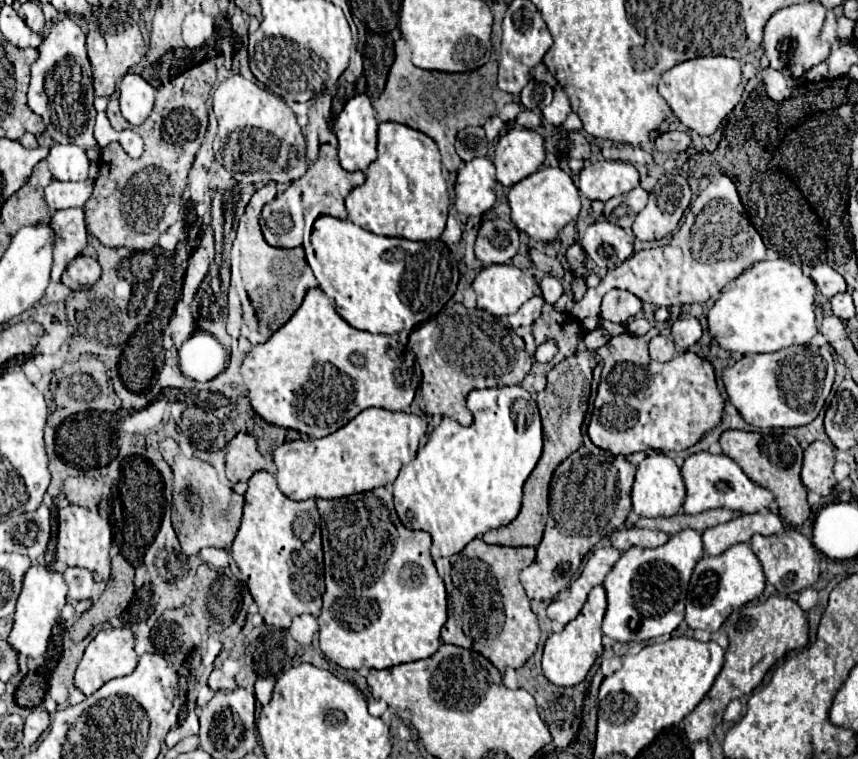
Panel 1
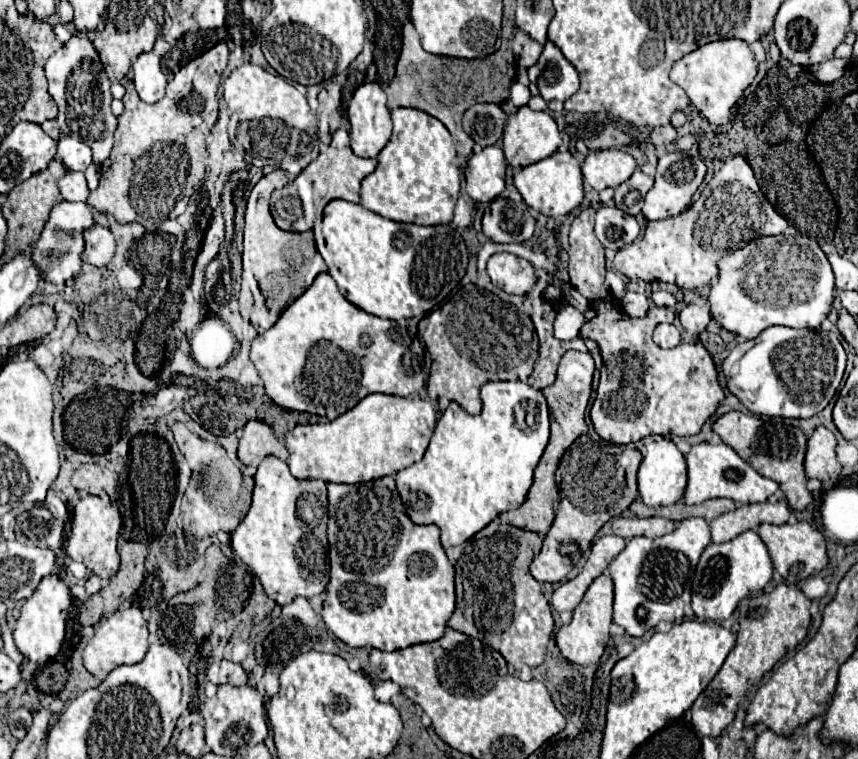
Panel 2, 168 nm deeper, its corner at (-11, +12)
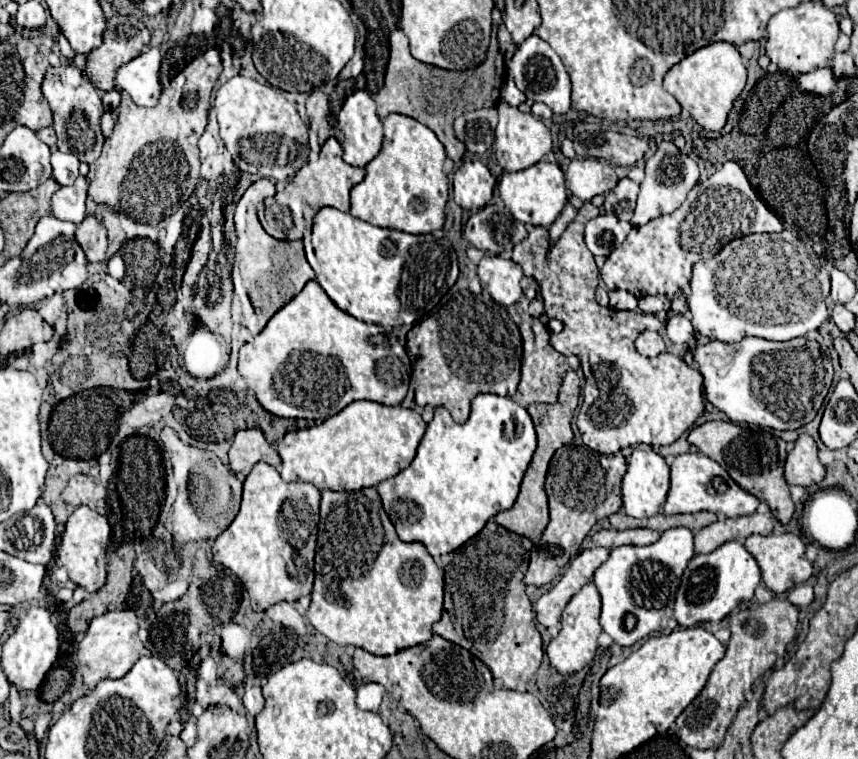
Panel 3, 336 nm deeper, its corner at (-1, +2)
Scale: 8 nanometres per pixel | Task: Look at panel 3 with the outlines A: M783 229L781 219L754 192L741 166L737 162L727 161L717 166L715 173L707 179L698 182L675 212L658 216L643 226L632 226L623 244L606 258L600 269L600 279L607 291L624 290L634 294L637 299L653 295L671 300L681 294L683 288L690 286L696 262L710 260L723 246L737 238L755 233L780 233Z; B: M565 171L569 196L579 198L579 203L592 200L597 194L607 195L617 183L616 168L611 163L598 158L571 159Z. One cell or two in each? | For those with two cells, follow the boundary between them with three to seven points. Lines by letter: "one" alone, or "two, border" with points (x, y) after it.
A: one
B: one

